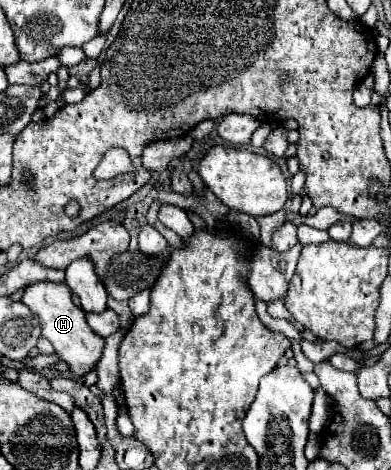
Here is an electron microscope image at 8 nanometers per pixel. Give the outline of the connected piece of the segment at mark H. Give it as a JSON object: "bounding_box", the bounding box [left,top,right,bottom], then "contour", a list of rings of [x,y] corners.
{"bounding_box":[22,281,104,377],"contour":[[[36,281],[24,287],[22,303],[36,315],[42,327],[42,335],[54,345],[56,353],[62,361],[70,365],[70,371],[78,377],[84,377],[88,371],[92,371],[102,355],[104,339],[94,335],[84,319],[84,311],[78,309],[72,303],[72,293],[66,283],[54,283],[54,281]]]}

